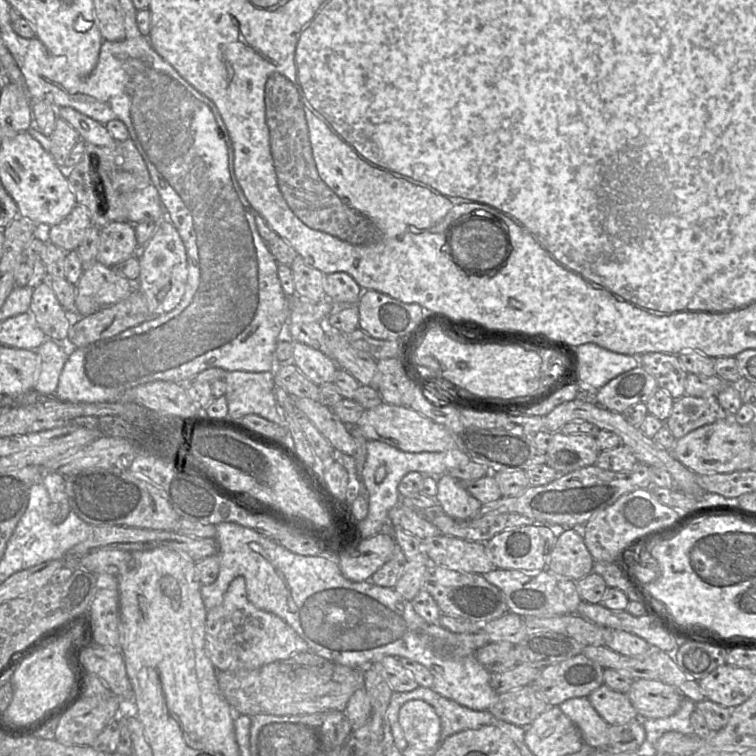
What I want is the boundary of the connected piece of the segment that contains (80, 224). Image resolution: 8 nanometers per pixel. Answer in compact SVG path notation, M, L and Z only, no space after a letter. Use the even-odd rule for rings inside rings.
M77 205L60 223L50 226L49 241L65 251L75 251L93 225L87 210Z

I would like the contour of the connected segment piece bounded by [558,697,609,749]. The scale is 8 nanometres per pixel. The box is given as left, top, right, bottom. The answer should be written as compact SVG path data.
M588 697L571 698L558 707L578 727L584 744L595 749L607 749L609 724L595 710Z

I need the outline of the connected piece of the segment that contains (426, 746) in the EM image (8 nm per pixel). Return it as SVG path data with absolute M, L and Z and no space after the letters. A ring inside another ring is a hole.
M423 700L405 702L398 715L408 747L434 752L441 743L441 722L431 705Z

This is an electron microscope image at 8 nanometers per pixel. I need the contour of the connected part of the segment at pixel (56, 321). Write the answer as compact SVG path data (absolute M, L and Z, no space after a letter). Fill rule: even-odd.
M47 278L33 288L29 312L33 314L47 339L67 341L74 320L58 301Z

